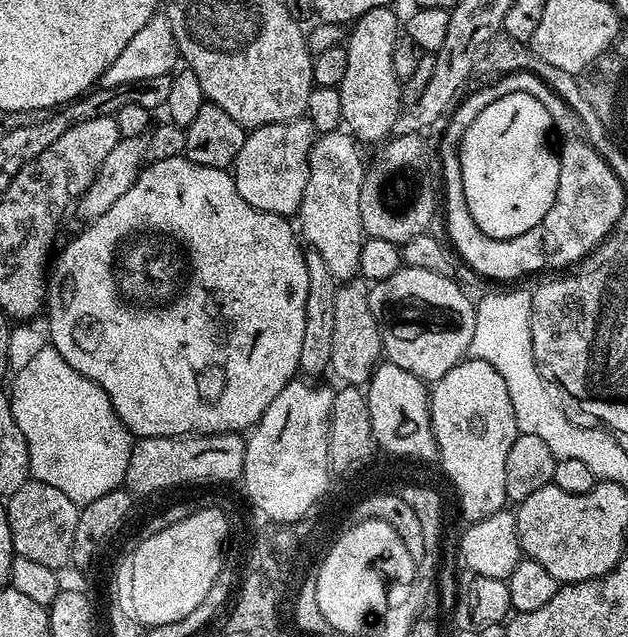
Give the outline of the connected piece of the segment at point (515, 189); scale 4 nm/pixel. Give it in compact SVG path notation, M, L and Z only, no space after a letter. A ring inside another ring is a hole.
M512 92L508 96L500 96L500 100L492 100L492 104L488 104L472 124L468 124L458 148L458 172L464 184L468 212L480 232L496 238L517 236L548 215L554 198L554 182L558 182L559 161L555 147L550 147L550 136L552 123L548 108L544 108L536 96L528 96L528 92Z

